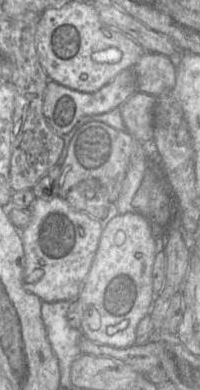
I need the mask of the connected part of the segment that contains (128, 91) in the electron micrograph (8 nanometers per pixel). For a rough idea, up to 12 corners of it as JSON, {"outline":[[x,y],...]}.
{"outline":[[134,68],[95,92],[49,80],[43,114],[59,136],[138,91]]}

